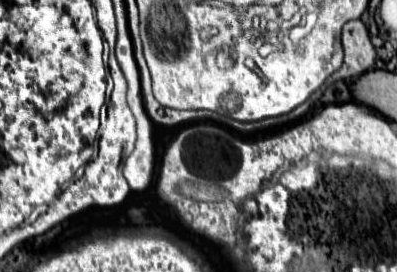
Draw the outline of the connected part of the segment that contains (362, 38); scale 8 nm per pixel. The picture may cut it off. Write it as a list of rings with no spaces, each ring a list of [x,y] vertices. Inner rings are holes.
[[[349,21],[343,27],[345,65],[353,65],[353,75],[363,75],[375,65],[375,47],[369,39],[369,31],[363,21]]]

